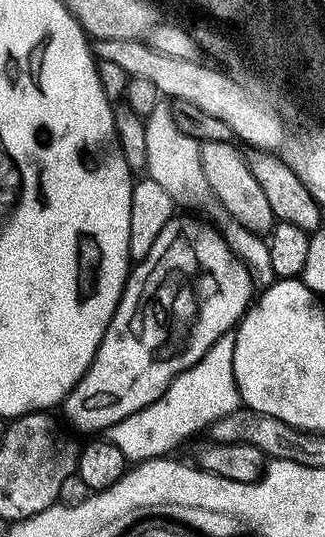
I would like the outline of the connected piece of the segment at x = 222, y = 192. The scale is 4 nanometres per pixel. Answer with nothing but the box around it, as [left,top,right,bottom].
[200,140,274,234]

